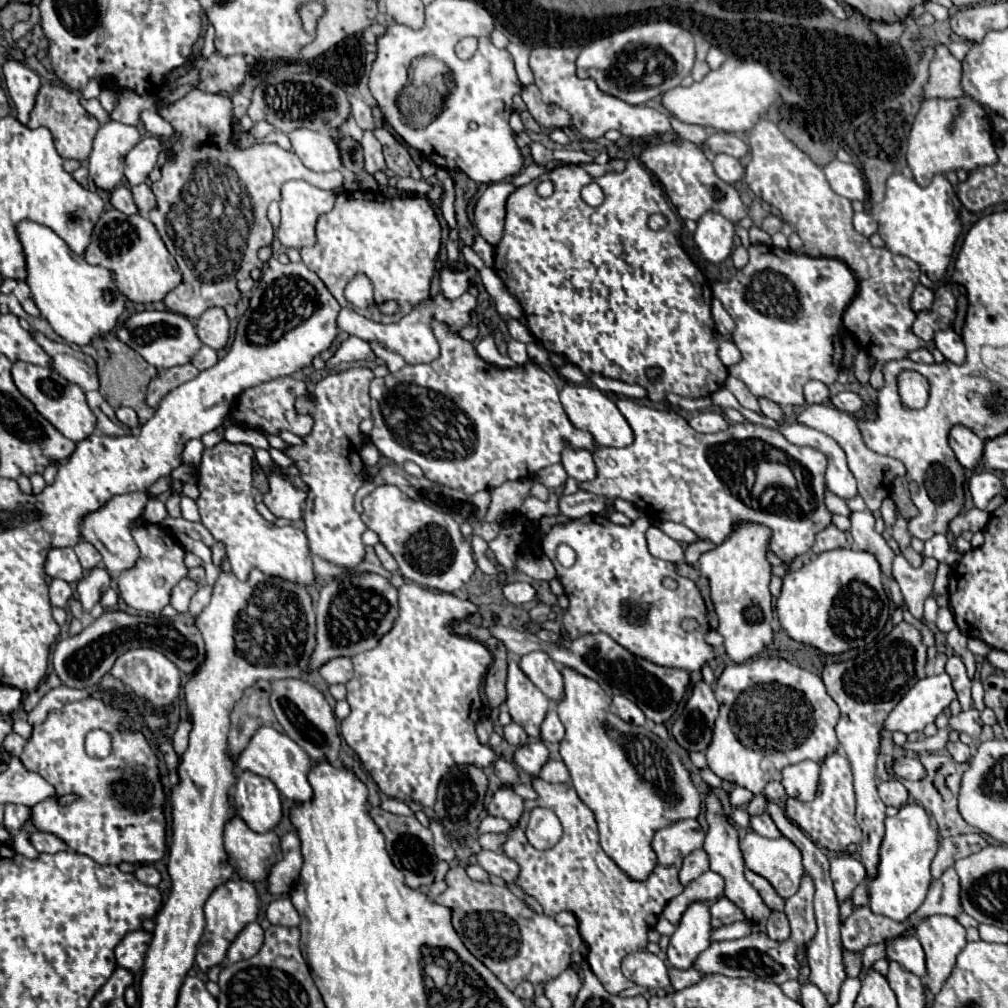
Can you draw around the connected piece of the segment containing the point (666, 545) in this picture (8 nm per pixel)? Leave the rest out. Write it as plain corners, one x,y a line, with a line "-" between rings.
651,526
647,530
647,544
649,544
649,552
655,556
655,558
661,558
661,560
667,560
667,562
681,562
683,560
683,548
679,542
675,542
673,538
669,538
661,528
657,526

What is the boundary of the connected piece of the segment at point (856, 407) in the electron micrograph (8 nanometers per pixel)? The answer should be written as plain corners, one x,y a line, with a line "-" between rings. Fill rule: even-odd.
839,392
837,396
831,398
831,404
835,408
843,410
843,412
849,412
849,414
857,414
865,406
863,398
859,394
855,394
855,392

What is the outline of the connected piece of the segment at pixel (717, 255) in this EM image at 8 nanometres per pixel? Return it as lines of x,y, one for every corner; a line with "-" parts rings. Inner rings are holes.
707,212
697,222
695,244
699,246
701,256
711,262
723,262
733,250
733,222
717,212

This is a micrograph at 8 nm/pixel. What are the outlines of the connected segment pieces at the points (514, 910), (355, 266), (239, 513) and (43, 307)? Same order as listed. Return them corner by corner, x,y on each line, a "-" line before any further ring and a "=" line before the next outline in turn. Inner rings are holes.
453,866
447,876
447,890
437,898
453,912
453,928
469,952
481,960
509,990
523,980
545,984
559,976
569,964
571,954
581,946
581,934
573,926
559,926
555,918
531,912
509,888
471,880
461,866
=
357,190
337,194
335,208
327,214
321,214
317,220
317,242
313,246
301,248
301,258
345,308
355,308
343,294
345,286
357,274
365,274
373,284
375,304
397,300
401,304
401,312
397,316
381,316
375,306
355,310
369,320
391,324
399,322
401,316
409,314
413,306
429,298
429,284
435,274
439,250
441,224
425,196
387,198
383,194
=
221,440
217,446
203,452
203,460
197,466
197,486
201,492
197,506
203,526
217,542
225,544
231,570
239,580
245,580
251,568
259,568
271,576
303,582
305,586
313,584
315,574
307,536
301,528
295,526
275,526
257,512
253,500
251,468
253,448
249,444
231,444
=
33,220
17,224
17,236
23,246
27,264
27,286
41,316
67,342
83,346
91,338
115,328
117,318
125,310
125,296
119,294
111,272
103,266
91,266
83,256
75,254
51,228

